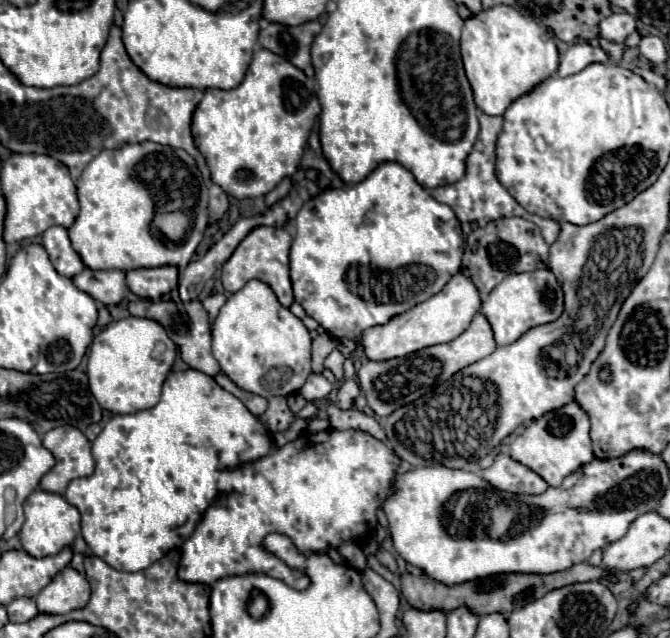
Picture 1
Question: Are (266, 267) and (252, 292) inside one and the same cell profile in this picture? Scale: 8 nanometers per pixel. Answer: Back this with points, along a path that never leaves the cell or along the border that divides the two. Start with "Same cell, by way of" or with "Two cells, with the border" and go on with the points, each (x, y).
Two cells, with the border (231, 293), (238, 292), (250, 280), (262, 280), (262, 282), (265, 282), (272, 288), (280, 304), (290, 309)

